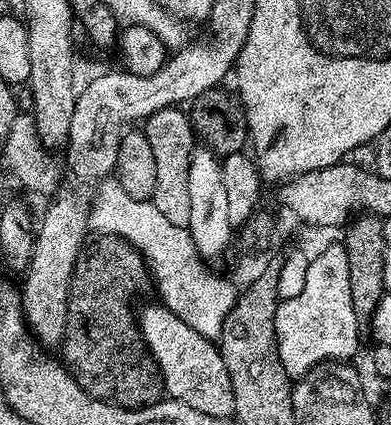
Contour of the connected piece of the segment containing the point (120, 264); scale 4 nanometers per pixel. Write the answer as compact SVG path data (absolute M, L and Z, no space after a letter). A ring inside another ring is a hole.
M106 233L96 234L81 246L81 253L75 259L75 267L71 275L67 327L65 337L59 346L63 364L75 379L75 383L83 387L83 391L87 391L95 399L112 401L114 405L122 405L125 409L141 409L145 405L154 405L163 397L161 372L157 370L155 359L145 348L139 321L135 316L135 305L134 309L132 305L133 296L145 284L148 286L150 281L149 270L141 252L122 237Z

